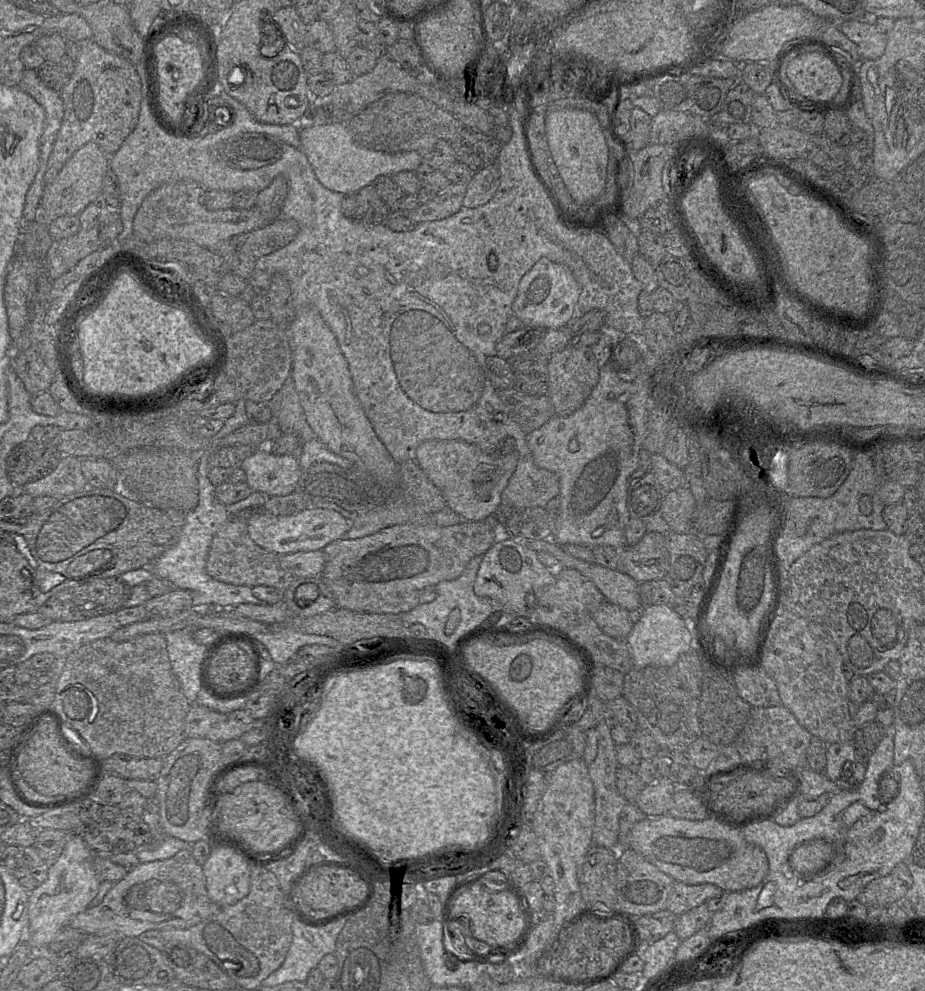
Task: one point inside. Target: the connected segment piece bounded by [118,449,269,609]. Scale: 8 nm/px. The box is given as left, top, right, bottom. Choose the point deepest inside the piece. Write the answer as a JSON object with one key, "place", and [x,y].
{"place":[183,565]}

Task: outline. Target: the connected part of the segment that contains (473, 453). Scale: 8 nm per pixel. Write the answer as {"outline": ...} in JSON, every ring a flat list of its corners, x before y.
{"outline":[[427,440,418,445,415,452,415,462,442,492,446,505,467,522,491,518,502,503,501,494,516,469,517,461,516,450,499,457,463,440]]}

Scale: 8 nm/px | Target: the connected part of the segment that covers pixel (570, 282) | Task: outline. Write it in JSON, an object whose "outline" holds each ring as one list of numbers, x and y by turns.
{"outline":[[546,257,540,258,521,278,517,295,512,303,512,314,526,327,557,329,575,316,575,305,580,295,580,286,572,271]]}

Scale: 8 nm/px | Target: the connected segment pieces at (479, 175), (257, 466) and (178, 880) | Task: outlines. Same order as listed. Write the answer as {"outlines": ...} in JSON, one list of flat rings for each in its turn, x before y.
{"outlines":[[[496,165,474,172,467,185,463,207,477,208,489,202,499,186,500,173]],[[268,447,256,448,239,466,246,473,246,484,251,490,268,496,291,494,300,478,300,466,295,456,277,455]],[[189,848,179,851,166,860,139,863,120,881,113,883,102,902,94,907,88,907,72,918,68,926,82,930,88,935,103,936,117,932,123,937,138,937,145,931,162,929,187,929,215,915,219,909,208,897,202,866,193,858]]]}

